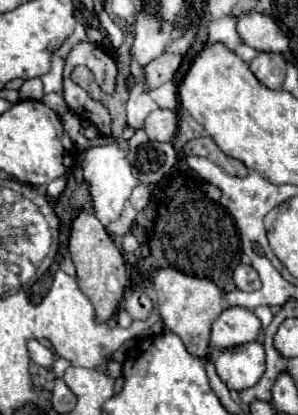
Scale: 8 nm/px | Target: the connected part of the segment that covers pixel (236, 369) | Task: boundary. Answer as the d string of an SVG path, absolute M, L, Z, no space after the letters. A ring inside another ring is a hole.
M248 342L230 350L224 350L214 360L220 380L228 390L242 392L262 378L266 370L264 346L260 342Z

